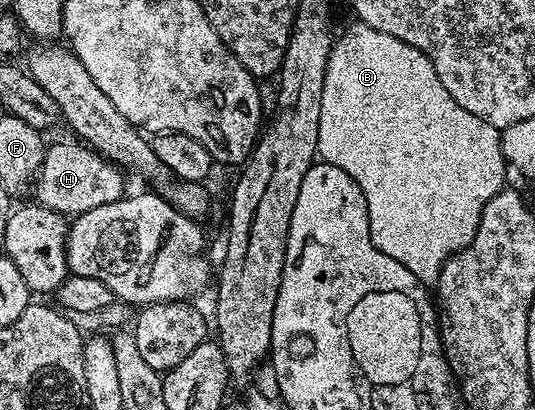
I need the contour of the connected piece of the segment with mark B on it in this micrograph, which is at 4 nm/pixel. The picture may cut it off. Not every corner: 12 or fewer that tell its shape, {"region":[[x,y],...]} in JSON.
{"region":[[355,24],[317,155],[434,284],[505,189],[501,131],[418,48]]}

